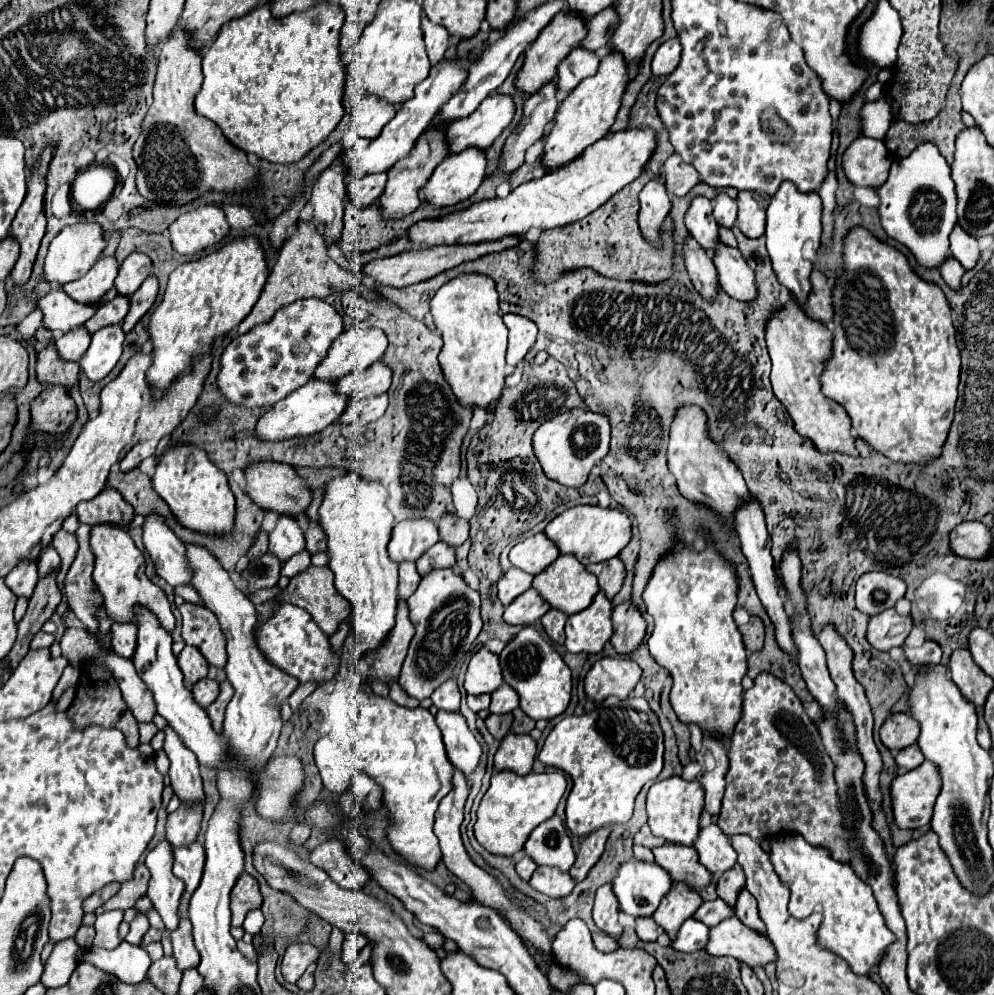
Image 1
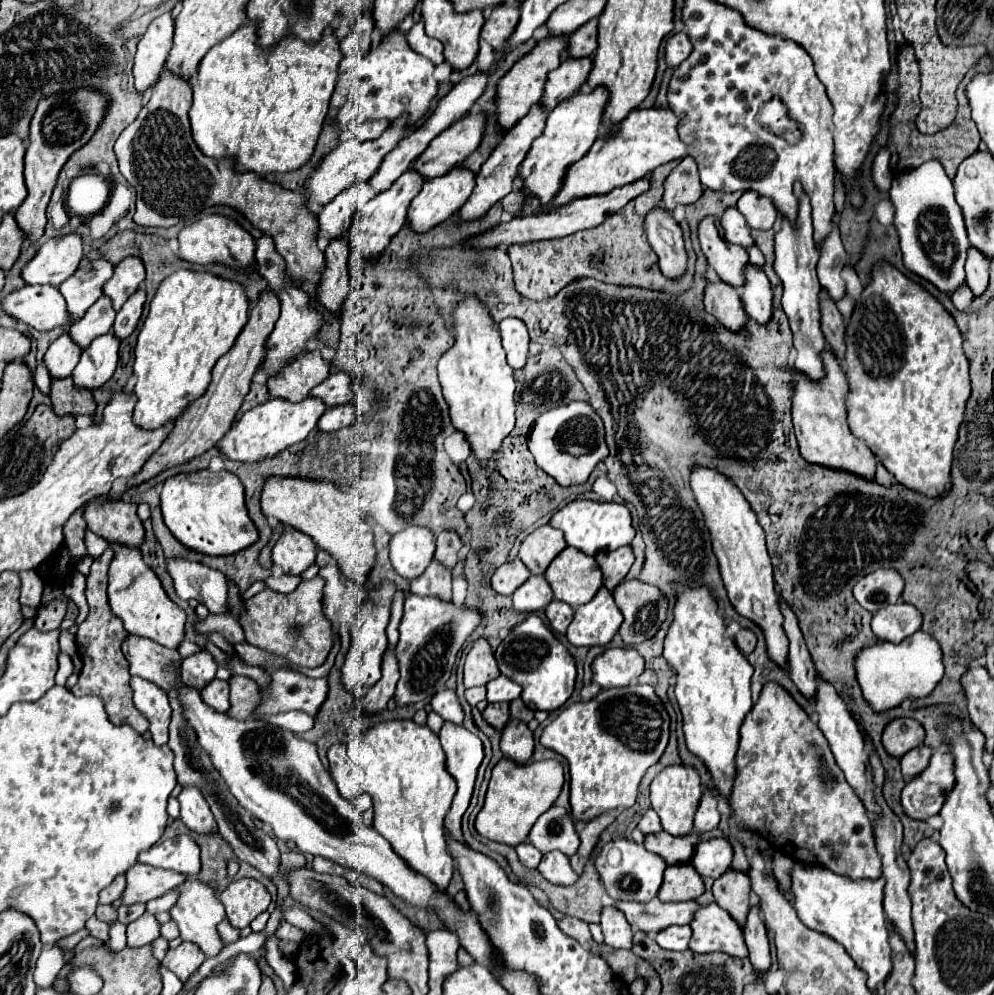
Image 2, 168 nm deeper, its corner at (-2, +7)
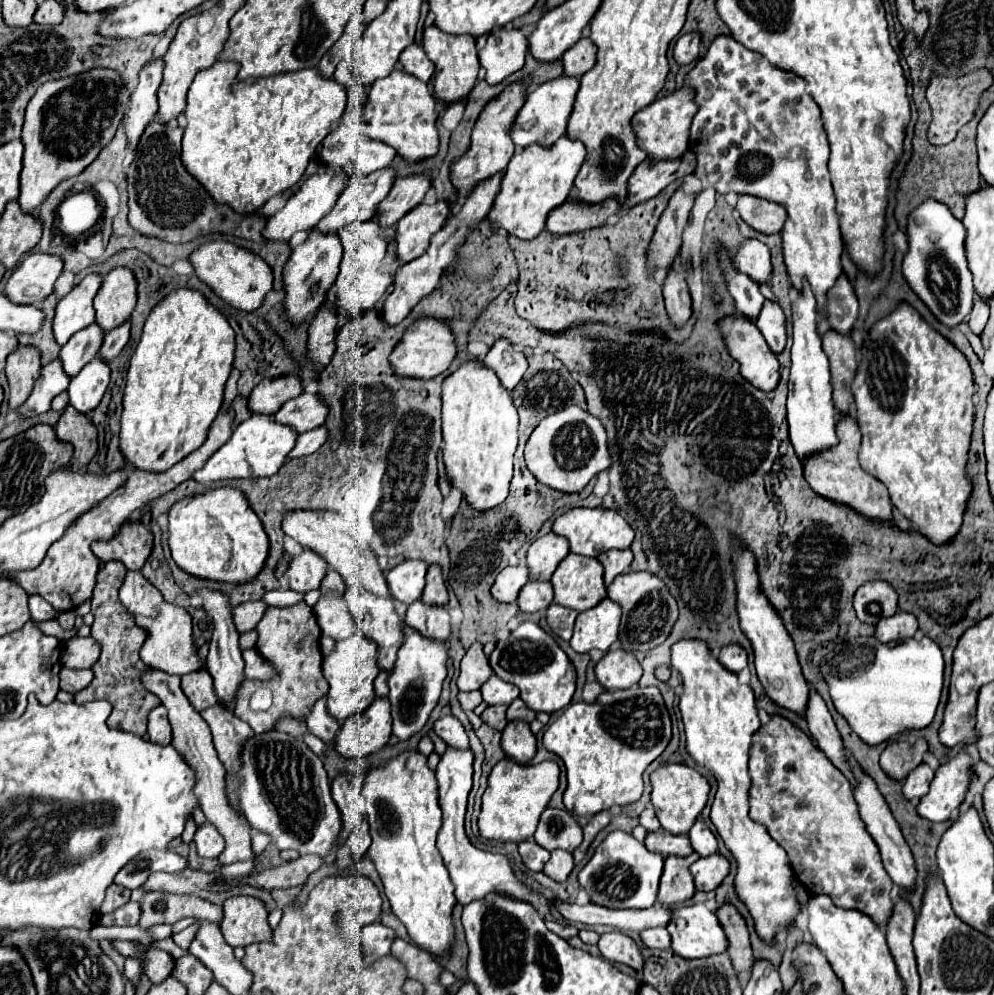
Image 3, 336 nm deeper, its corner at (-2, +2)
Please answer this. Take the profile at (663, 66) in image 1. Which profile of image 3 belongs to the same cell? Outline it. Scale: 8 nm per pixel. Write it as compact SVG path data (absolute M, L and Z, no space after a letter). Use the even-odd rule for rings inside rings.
M690 32L678 38L676 46L674 46L674 58L678 64L690 64L700 56L700 34L698 32Z

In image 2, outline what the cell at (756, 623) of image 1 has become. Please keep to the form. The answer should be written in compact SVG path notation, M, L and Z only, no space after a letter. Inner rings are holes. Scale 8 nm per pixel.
M740 629L738 633L736 633L736 645L738 645L738 649L742 651L742 653L752 653L754 651L754 647L756 647L756 635L754 635L754 631L750 631L750 629Z

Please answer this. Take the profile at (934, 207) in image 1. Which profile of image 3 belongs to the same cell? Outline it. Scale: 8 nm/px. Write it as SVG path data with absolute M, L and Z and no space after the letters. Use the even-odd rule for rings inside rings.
M926 200L920 204L920 208L916 208L910 216L910 222L908 222L908 254L904 258L904 264L902 264L902 272L904 272L904 278L906 282L910 284L910 288L918 294L918 298L930 308L930 312L948 328L956 328L958 324L962 324L972 306L974 306L974 286L972 286L972 274L968 270L968 264L966 264L966 258L964 258L964 238L966 238L966 230L964 230L964 224L960 220L956 220L952 216L952 212L936 202L936 200ZM932 260L944 260L946 266L950 266L956 274L956 280L958 280L958 306L952 310L952 312L944 312L942 306L938 304L936 296L932 294L932 290L928 288L928 264Z

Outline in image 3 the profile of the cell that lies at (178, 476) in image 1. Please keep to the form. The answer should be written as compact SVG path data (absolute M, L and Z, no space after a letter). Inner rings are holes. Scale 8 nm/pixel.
M216 488L200 496L184 498L172 506L168 520L172 558L186 574L204 580L246 584L262 572L270 540L260 518L240 490Z

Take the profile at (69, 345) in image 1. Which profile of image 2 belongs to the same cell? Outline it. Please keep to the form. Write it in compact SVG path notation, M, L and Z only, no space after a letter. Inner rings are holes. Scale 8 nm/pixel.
M68 333L60 335L44 355L44 363L50 371L50 377L72 375L74 367L78 365L80 355L82 355L82 349L72 341L72 337Z

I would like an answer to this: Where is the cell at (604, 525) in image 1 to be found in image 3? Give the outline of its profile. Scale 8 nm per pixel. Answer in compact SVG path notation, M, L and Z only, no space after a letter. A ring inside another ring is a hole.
M602 506L600 508L572 508L572 510L568 510L560 518L556 518L556 522L552 526L552 532L568 538L570 550L574 554L588 556L588 558L596 558L598 554L602 554L606 550L612 550L612 548L614 550L630 548L630 544L634 540L632 526L616 510L608 510L608 508L602 508Z

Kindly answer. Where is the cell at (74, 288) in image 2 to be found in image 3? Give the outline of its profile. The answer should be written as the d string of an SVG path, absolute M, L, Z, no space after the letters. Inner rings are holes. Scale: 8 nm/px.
M88 274L78 286L72 288L68 296L64 296L58 302L52 330L60 346L64 346L72 334L76 334L82 328L88 328L94 322L92 300L96 296L96 290L100 288L100 282L102 282L102 276Z

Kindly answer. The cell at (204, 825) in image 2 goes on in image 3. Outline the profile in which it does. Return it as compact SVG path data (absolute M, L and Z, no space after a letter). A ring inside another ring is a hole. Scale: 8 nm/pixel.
M204 824L200 830L196 830L194 844L202 858L218 858L226 848L224 838L218 834L218 830L212 824Z

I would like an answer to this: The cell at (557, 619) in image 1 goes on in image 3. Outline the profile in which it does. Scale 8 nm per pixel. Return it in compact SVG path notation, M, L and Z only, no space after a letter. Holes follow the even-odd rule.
M550 604L546 610L546 620L550 630L560 636L562 640L570 640L572 638L572 630L574 630L574 622L576 622L578 612L572 608L564 608L560 604Z

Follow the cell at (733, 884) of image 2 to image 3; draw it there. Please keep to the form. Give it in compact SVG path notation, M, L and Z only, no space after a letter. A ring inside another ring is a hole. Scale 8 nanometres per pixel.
M724 904L716 912L716 916L718 916L720 926L726 932L728 956L732 960L736 976L740 976L742 972L750 972L750 968L754 964L754 958L752 958L752 948L750 948L750 940L748 940L748 930L746 930L744 918L730 904Z

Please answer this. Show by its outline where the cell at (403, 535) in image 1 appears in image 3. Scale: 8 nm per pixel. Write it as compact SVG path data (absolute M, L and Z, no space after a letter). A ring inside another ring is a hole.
M404 560L386 574L388 588L392 596L404 604L412 604L420 598L424 590L424 576L428 566L420 560Z

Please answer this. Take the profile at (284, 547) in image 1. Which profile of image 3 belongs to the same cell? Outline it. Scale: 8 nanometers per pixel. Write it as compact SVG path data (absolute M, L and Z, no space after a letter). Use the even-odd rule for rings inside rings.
M304 550L298 558L294 558L288 566L288 576L290 576L290 588L294 592L310 592L318 590L324 576L326 576L326 560L316 556L312 550Z

